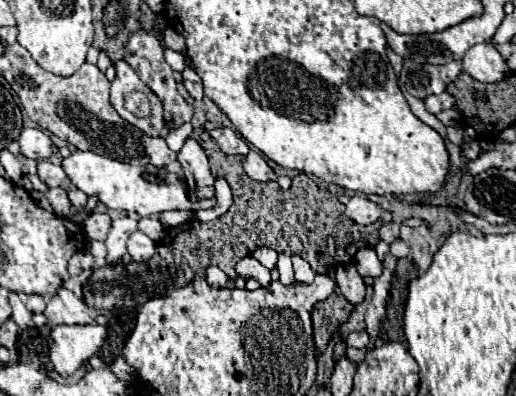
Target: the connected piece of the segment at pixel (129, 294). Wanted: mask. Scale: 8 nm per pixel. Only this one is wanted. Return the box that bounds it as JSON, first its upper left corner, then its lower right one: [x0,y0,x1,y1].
[84,132,384,310]

